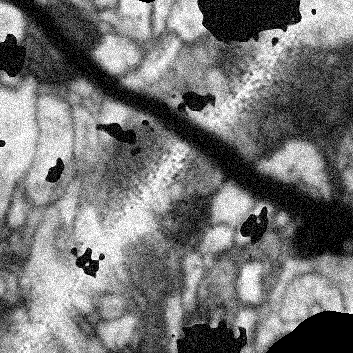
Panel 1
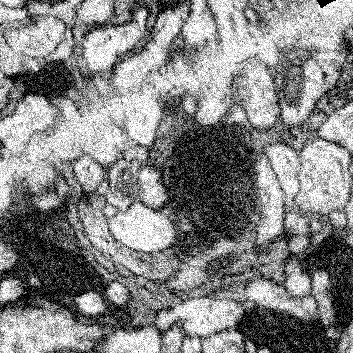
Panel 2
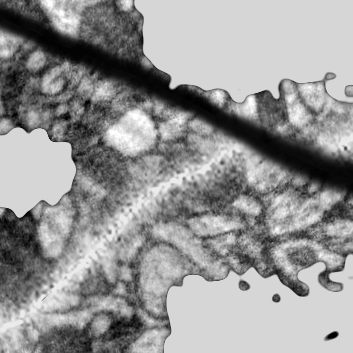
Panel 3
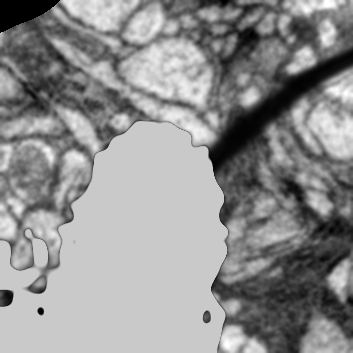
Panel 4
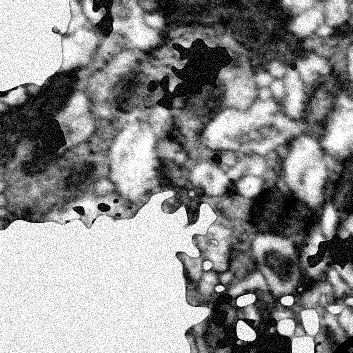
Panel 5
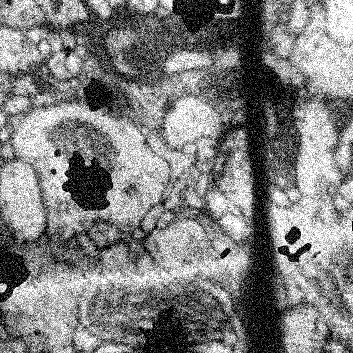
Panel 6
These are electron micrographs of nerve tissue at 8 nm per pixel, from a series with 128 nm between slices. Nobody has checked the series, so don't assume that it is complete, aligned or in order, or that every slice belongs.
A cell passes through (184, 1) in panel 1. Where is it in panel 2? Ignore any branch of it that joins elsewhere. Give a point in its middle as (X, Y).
(144, 346)

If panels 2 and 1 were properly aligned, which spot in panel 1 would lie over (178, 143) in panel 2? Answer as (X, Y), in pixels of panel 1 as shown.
(193, 176)

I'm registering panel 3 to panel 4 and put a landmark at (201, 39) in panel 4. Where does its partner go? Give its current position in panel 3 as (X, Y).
(131, 301)

